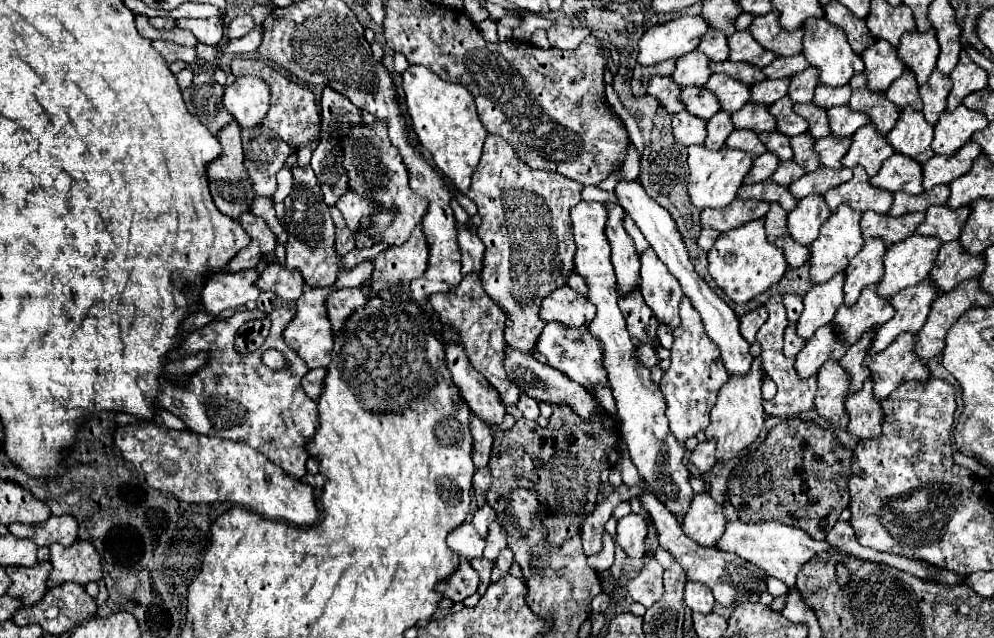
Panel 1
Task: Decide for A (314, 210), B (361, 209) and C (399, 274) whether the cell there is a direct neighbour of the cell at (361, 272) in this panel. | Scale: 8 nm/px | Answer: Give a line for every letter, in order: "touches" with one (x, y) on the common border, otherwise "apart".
A: touches (349, 268)
B: apart
C: touches (373, 269)

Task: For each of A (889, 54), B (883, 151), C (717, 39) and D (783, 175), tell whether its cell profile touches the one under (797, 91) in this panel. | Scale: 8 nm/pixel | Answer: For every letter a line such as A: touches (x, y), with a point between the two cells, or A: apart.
A: apart
B: apart
C: apart
D: apart

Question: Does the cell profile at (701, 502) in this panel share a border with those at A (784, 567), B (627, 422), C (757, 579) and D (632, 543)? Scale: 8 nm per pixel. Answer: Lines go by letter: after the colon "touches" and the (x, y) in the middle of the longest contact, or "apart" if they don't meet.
A: touches (723, 535)
B: touches (688, 507)
C: touches (692, 539)
D: apart

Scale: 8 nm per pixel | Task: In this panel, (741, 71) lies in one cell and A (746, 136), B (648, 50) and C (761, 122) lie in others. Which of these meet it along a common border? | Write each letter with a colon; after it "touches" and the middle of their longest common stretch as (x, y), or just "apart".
A: apart
B: apart
C: apart

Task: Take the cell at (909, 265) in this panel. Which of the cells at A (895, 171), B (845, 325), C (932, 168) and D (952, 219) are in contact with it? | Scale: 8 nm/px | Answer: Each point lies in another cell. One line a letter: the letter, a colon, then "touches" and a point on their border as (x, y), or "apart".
A: apart
B: touches (880, 296)
C: apart
D: touches (929, 236)

